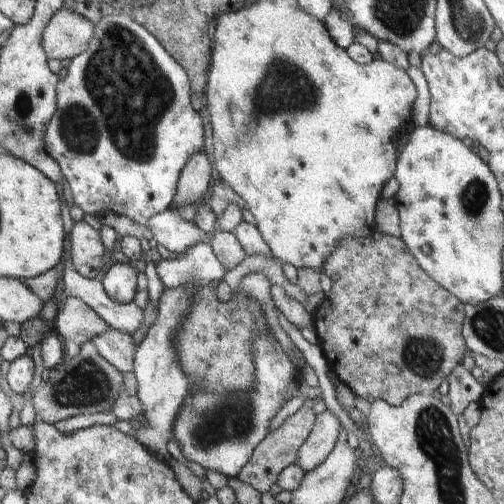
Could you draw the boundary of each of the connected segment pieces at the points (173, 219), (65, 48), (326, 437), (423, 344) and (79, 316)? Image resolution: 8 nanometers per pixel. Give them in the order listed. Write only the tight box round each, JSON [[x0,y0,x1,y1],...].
[[149,210,210,254],[44,8,95,60],[296,409,342,472],[312,230,466,407],[54,293,112,346]]

